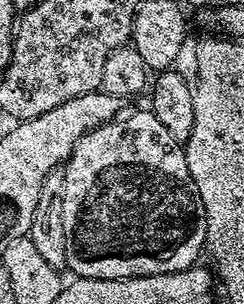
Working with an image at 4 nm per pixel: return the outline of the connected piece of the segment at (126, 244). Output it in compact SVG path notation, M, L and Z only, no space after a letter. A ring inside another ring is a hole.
M144 108L129 118L117 117L104 126L88 131L78 140L68 158L64 170L66 192L62 195L62 225L66 232L67 269L77 278L101 278L102 280L118 280L119 278L145 278L146 276L162 276L188 270L201 261L208 241L208 225L206 224L206 208L202 208L202 196L190 176L188 161L184 155L184 146L166 132L162 123L154 117L151 109Z

